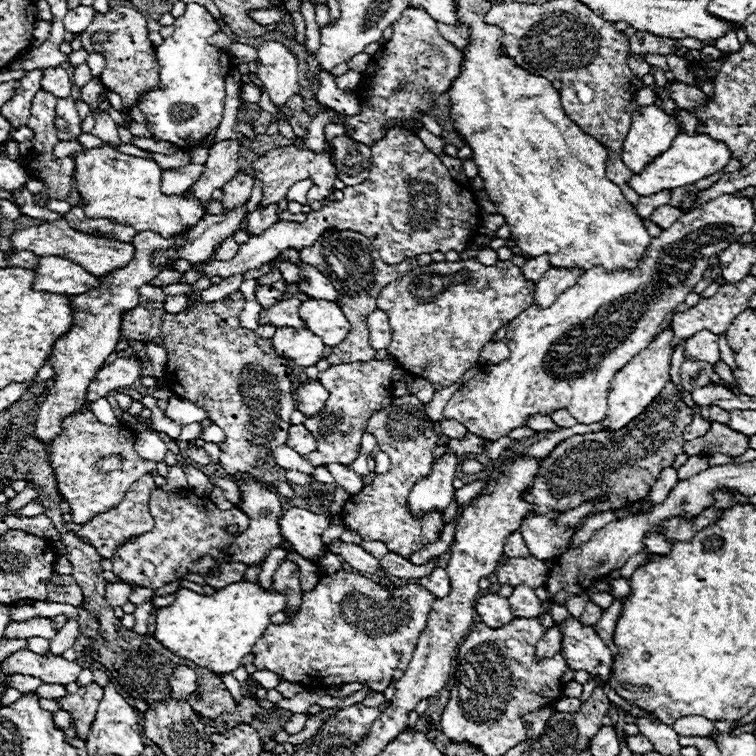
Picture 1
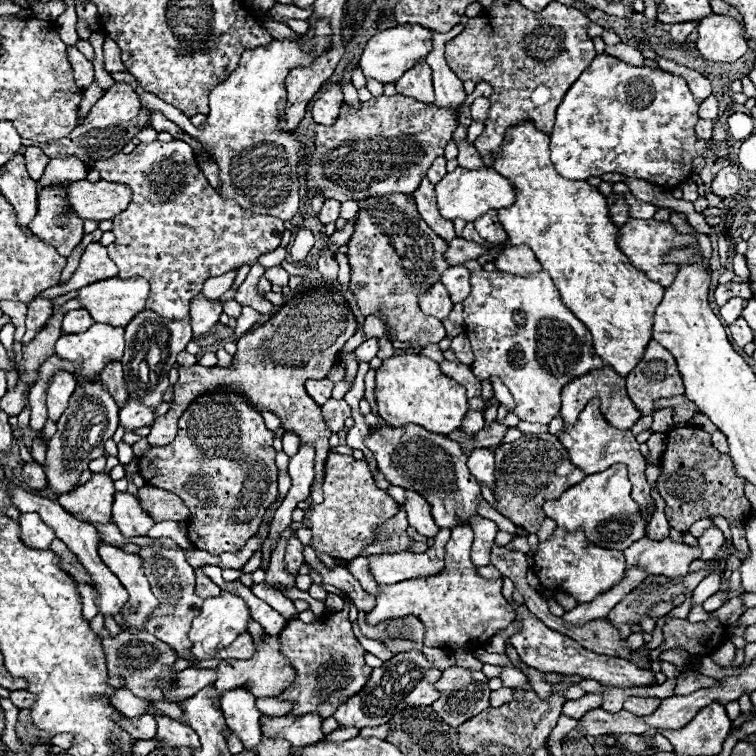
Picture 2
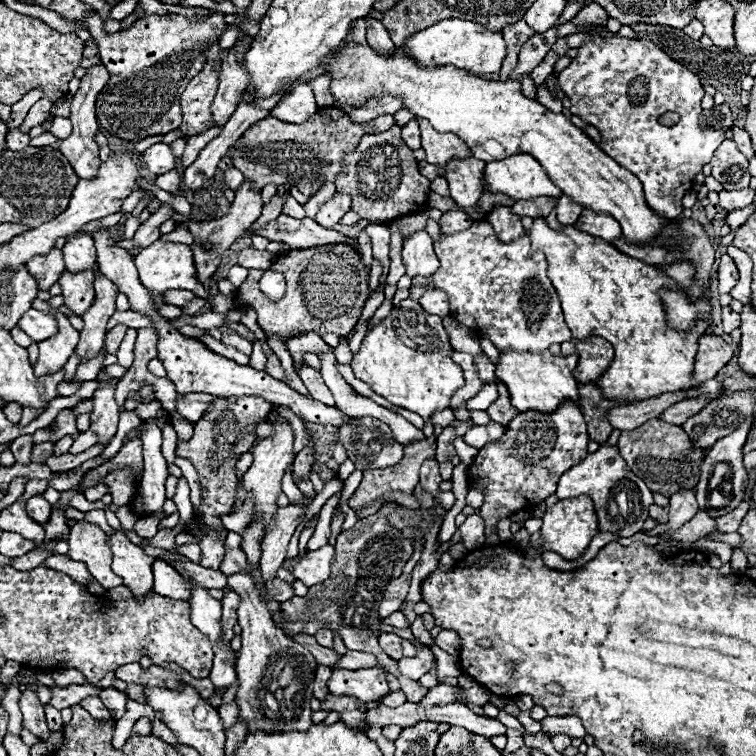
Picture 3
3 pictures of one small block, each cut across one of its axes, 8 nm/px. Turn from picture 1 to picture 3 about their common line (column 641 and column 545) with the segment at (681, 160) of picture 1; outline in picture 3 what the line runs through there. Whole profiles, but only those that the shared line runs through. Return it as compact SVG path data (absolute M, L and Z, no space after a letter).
M514 154L504 160L486 162L484 192L504 194L514 200L536 196L562 196L562 190L546 176L540 162L528 154Z

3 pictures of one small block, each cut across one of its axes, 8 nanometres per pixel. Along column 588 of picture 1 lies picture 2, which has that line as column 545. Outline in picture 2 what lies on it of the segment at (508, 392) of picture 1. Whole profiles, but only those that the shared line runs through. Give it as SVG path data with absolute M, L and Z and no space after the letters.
M480 270L480 272L474 272L474 274L470 276L470 284L472 284L472 292L470 292L470 296L462 302L462 306L464 306L462 312L464 312L464 332L466 332L466 336L468 336L470 344L472 344L472 350L474 350L474 364L470 366L472 372L474 372L474 376L480 378L480 380L488 380L490 376L498 376L498 378L510 388L514 400L516 400L516 402L524 402L524 410L522 410L522 412L520 412L522 406L520 406L520 404L516 406L520 418L524 418L524 420L528 420L528 422L548 424L548 422L558 414L558 410L560 410L560 392L562 392L562 388L564 388L570 380L574 380L574 378L578 378L578 376L584 376L586 372L590 372L590 370L594 370L594 368L602 368L602 366L604 366L604 362L602 362L602 360L598 358L598 354L594 352L594 346L592 346L592 340L590 340L590 332L586 332L586 326L562 304L560 294L558 294L558 288L554 286L554 282L552 282L552 278L550 278L550 274L548 274L546 270L528 274L528 276L514 276L514 274L500 272L500 270L494 270L494 272Z

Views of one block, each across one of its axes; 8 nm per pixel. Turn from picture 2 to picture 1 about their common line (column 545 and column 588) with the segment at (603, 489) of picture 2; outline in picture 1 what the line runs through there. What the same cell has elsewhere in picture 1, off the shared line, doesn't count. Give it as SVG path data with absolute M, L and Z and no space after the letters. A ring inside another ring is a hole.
M592 502L582 504L580 508L574 508L558 516L552 512L544 516L536 516L536 514L526 516L522 520L520 532L524 540L528 540L530 556L536 556L538 560L548 560L558 556L560 550L566 550L570 536L574 534L572 530L566 530L566 526L578 524L578 520L586 516L590 510L592 510ZM552 518L556 520L556 524L552 524Z

